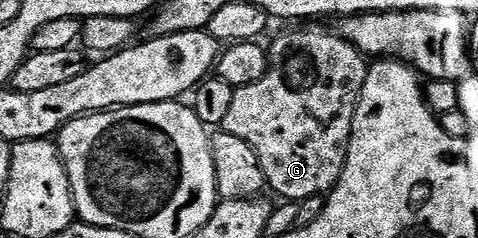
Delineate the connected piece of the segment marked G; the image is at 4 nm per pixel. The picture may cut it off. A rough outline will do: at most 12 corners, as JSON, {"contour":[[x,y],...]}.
{"contour":[[319,24],[269,46],[222,129],[295,204],[334,190],[368,59]]}

